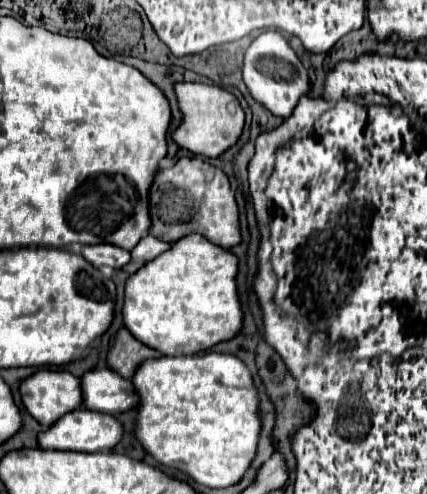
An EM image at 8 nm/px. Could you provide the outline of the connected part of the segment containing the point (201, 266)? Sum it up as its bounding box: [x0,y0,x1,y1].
[123,234,241,356]

